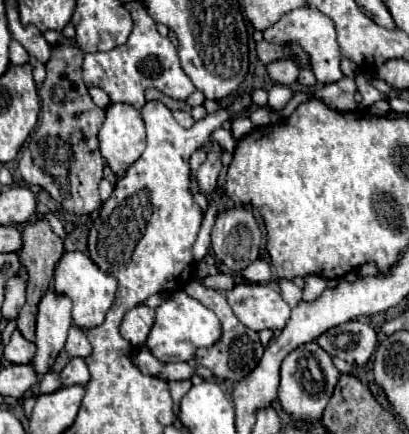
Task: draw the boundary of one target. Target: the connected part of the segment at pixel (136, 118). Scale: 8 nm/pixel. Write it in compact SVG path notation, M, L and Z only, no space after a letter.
M111 103L105 109L99 147L113 173L123 175L145 149L145 121L141 119L141 111L129 103Z

